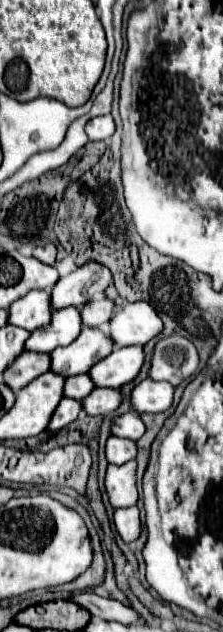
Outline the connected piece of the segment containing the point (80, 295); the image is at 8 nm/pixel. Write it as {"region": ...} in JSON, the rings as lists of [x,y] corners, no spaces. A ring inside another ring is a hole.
{"region":[[[88,262],[80,266],[76,272],[62,276],[52,288],[54,308],[60,310],[66,306],[84,306],[92,296],[92,284],[98,282],[100,276],[102,280],[110,282],[110,270],[98,262]],[[84,290],[86,290],[86,296],[84,296]]]}

